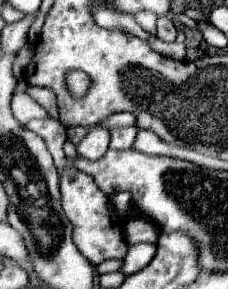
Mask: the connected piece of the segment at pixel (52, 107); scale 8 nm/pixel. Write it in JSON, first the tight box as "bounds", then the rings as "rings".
{"bounds":[27,86,59,118],"rings":[[[27,86],[27,94],[33,96],[47,112],[51,118],[59,118],[57,116],[57,104],[55,104],[55,94],[47,88],[35,88],[35,86]]]}

